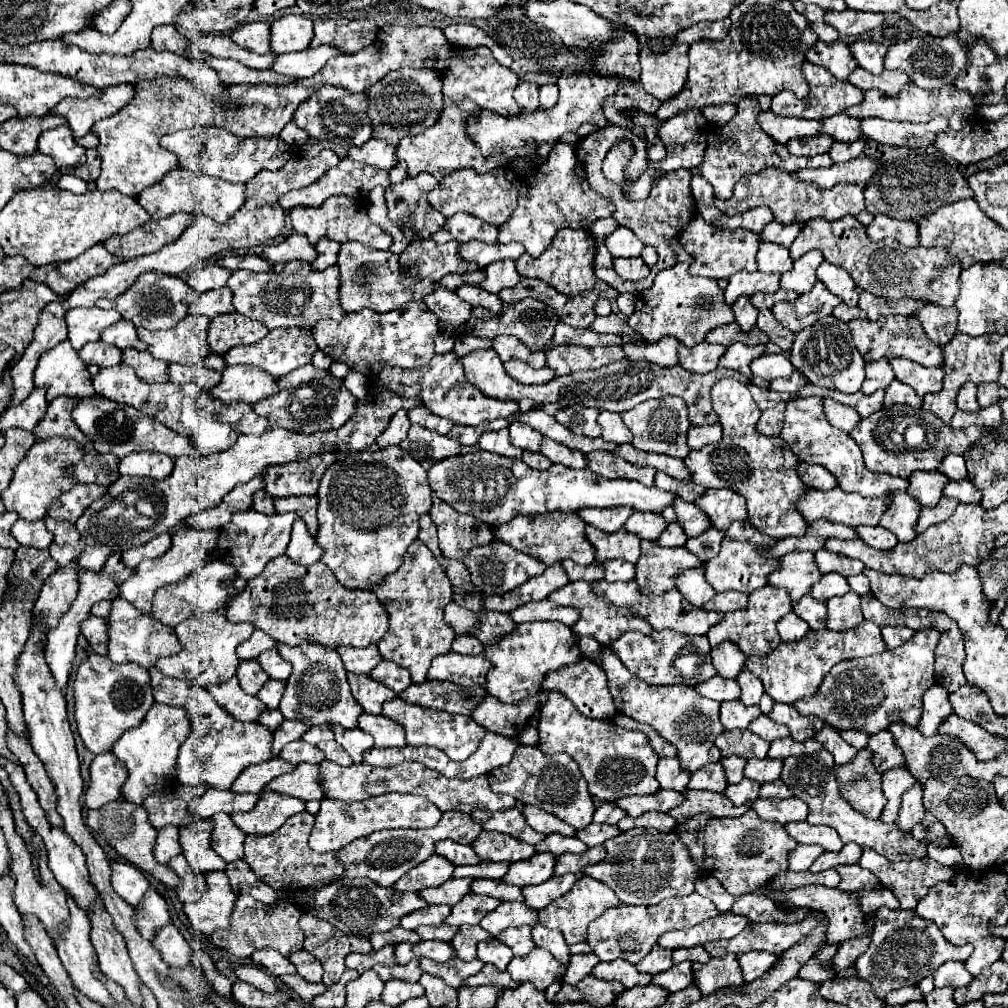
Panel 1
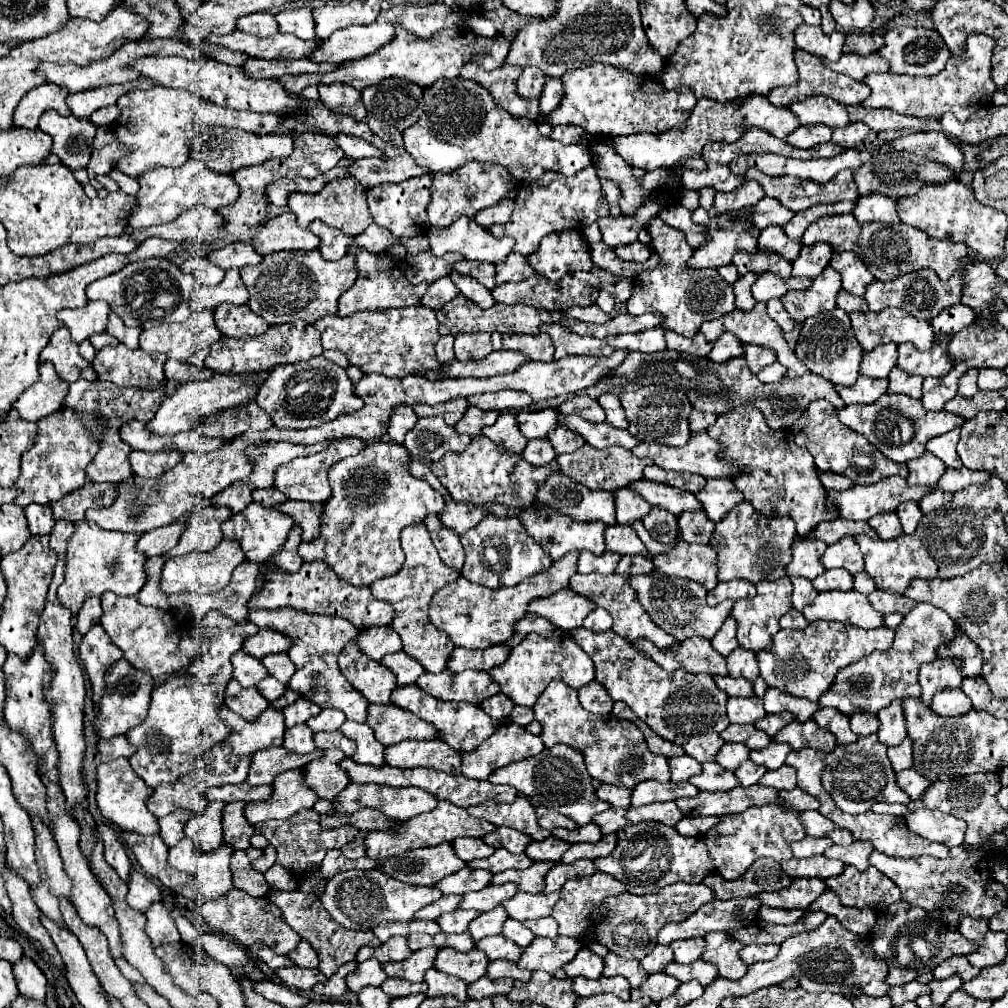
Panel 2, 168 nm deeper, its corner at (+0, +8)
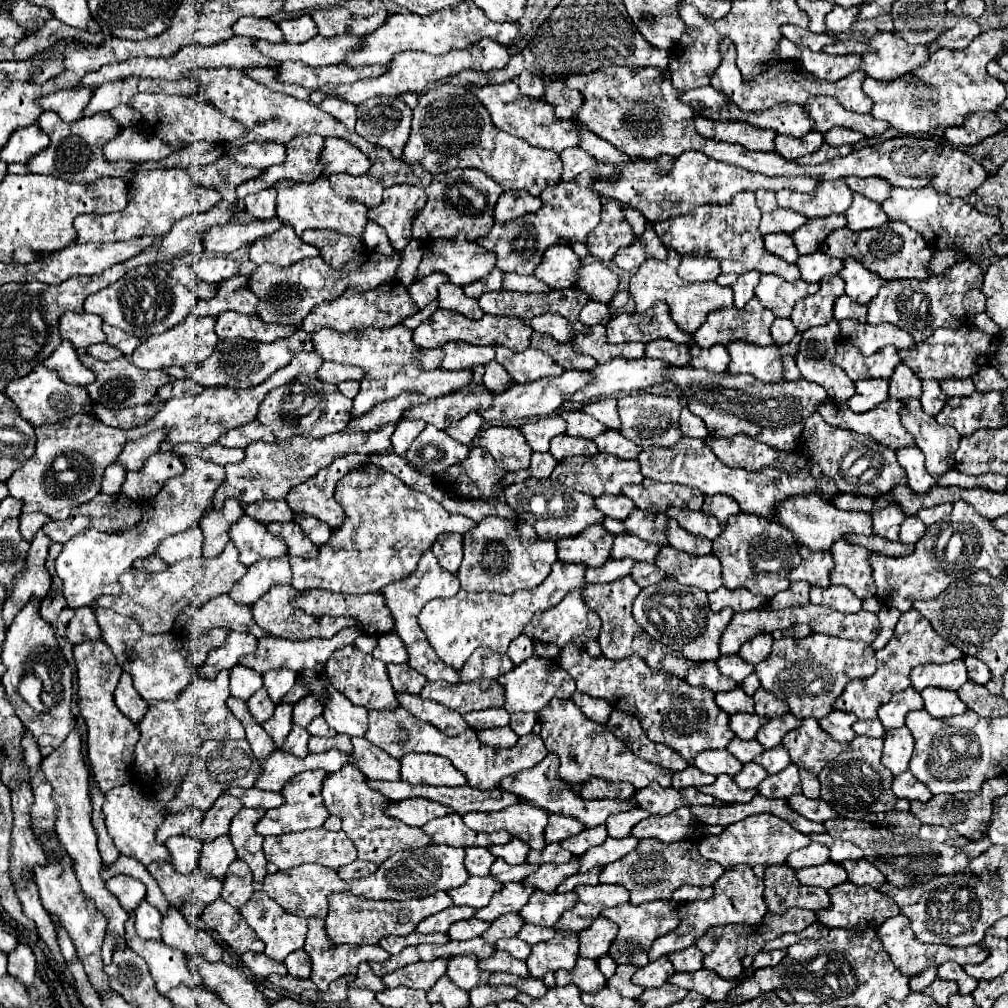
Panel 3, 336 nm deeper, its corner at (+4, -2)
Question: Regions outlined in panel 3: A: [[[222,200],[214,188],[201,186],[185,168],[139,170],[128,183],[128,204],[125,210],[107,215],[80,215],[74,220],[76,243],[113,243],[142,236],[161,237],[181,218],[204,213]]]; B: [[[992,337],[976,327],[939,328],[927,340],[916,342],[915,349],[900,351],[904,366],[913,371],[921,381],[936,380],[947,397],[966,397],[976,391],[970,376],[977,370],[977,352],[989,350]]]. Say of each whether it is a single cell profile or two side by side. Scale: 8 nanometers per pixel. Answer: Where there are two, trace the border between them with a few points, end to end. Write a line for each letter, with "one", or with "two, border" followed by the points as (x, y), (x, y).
A: one
B: two, border (969, 377), (957, 377), (939, 381)

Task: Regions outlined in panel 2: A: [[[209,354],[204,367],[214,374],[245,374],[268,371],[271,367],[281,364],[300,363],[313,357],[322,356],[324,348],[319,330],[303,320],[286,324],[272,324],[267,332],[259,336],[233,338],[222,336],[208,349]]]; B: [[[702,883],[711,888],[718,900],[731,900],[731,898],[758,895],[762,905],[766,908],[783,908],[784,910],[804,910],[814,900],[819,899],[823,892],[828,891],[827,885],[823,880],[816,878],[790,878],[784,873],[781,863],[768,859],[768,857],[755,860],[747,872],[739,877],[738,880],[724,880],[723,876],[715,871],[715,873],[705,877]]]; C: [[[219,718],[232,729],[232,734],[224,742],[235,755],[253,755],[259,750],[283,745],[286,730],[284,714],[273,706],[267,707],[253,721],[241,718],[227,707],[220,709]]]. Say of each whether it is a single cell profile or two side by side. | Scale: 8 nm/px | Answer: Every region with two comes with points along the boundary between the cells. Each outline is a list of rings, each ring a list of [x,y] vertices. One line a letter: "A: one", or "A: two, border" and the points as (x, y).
A: one
B: two, border (792, 879), (789, 885), (779, 890), (760, 891), (757, 894)
C: one

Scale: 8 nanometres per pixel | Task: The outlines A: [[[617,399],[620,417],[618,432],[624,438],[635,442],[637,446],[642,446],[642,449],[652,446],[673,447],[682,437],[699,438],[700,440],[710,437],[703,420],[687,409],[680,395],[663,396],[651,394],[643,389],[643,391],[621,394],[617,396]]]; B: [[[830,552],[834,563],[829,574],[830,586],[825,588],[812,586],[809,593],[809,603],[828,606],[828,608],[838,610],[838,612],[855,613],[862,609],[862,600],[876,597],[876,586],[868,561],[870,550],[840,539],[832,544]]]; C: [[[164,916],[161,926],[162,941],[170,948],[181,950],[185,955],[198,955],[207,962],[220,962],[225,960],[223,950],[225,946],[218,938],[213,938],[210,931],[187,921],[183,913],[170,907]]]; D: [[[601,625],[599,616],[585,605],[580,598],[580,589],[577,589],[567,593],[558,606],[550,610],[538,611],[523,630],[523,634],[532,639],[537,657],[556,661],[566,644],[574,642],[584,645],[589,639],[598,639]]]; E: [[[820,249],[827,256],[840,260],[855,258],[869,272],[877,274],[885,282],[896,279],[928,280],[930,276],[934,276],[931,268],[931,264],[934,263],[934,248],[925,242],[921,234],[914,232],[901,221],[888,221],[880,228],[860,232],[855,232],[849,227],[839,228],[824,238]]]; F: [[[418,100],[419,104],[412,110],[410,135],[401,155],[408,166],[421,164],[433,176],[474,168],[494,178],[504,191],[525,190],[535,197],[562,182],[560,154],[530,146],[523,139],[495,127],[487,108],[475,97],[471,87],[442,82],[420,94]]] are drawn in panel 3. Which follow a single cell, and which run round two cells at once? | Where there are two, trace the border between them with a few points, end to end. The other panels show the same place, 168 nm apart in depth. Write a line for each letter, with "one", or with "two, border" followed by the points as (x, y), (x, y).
A: two, border (684, 405), (679, 412), (678, 418), (678, 428), (684, 436)
B: two, border (830, 585), (845, 585), (861, 600)
C: one
D: two, border (533, 641), (539, 639), (544, 642), (552, 642), (560, 649)
E: one
F: one

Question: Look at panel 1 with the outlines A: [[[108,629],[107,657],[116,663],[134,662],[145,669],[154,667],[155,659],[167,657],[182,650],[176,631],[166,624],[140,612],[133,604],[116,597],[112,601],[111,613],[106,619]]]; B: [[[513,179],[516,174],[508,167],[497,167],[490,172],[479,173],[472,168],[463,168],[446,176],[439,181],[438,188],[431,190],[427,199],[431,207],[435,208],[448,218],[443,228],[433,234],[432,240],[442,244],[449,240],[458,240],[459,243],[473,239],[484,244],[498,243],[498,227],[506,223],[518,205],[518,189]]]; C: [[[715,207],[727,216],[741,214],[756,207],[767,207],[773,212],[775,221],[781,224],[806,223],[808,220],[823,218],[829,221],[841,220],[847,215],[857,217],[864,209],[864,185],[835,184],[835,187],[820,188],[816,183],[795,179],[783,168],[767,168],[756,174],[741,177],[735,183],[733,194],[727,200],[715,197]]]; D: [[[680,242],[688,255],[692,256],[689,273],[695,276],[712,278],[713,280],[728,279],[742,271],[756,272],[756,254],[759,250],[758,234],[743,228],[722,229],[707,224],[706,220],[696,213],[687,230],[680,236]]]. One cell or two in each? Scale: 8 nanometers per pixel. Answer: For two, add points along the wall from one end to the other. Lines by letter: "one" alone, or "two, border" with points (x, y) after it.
A: one
B: two, border (448, 218), (457, 212), (465, 212), (497, 227)
C: one
D: one

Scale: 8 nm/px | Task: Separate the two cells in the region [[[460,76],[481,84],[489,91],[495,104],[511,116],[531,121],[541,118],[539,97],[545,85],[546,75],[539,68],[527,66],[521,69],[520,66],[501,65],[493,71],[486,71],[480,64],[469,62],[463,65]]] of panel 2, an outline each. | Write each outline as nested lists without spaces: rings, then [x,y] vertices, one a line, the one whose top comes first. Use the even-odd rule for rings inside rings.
[[[469,62],[463,65],[460,76],[481,84],[489,91],[495,104],[511,116],[537,121],[541,118],[539,98],[519,95],[516,81],[520,74],[520,66],[501,65],[493,71],[486,71],[480,64]]]
[[[527,66],[522,69],[516,81],[517,92],[523,98],[539,98],[545,85],[546,75],[537,67]]]

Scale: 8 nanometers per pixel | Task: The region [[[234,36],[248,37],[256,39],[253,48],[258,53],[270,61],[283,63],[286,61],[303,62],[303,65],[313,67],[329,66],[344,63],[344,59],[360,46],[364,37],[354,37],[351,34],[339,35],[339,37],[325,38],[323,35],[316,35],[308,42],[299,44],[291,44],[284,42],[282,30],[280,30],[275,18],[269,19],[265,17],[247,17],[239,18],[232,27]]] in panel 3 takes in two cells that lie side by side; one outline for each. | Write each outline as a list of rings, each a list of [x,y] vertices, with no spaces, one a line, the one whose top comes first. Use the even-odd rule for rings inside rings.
[[[247,17],[239,18],[232,27],[234,36],[248,37],[266,42],[278,43],[284,41],[275,18]]]
[[[351,34],[332,38],[316,35],[310,41],[299,44],[256,40],[253,48],[270,61],[298,61],[303,62],[303,65],[318,67],[344,63],[344,59],[360,46],[363,39],[364,37],[354,37]]]

